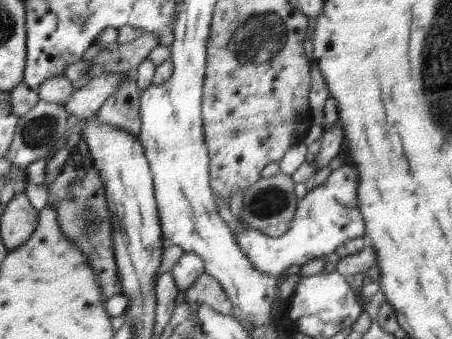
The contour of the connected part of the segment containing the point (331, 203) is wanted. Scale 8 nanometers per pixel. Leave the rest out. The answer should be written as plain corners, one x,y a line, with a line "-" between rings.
342,165
340,168
333,170
324,183
307,192
304,198
298,201
297,220
294,221
288,233
284,233
282,236
274,239
265,237
261,231
248,227
248,225
242,222
242,218
238,218
241,222
241,228
235,234
235,239
240,245
240,248
242,248
243,253
252,262
253,267
267,275
278,276
289,266
304,265
310,259
332,254
341,244
344,244
352,238
366,238
364,221
362,214
360,214
357,197
358,183
359,172
352,165

